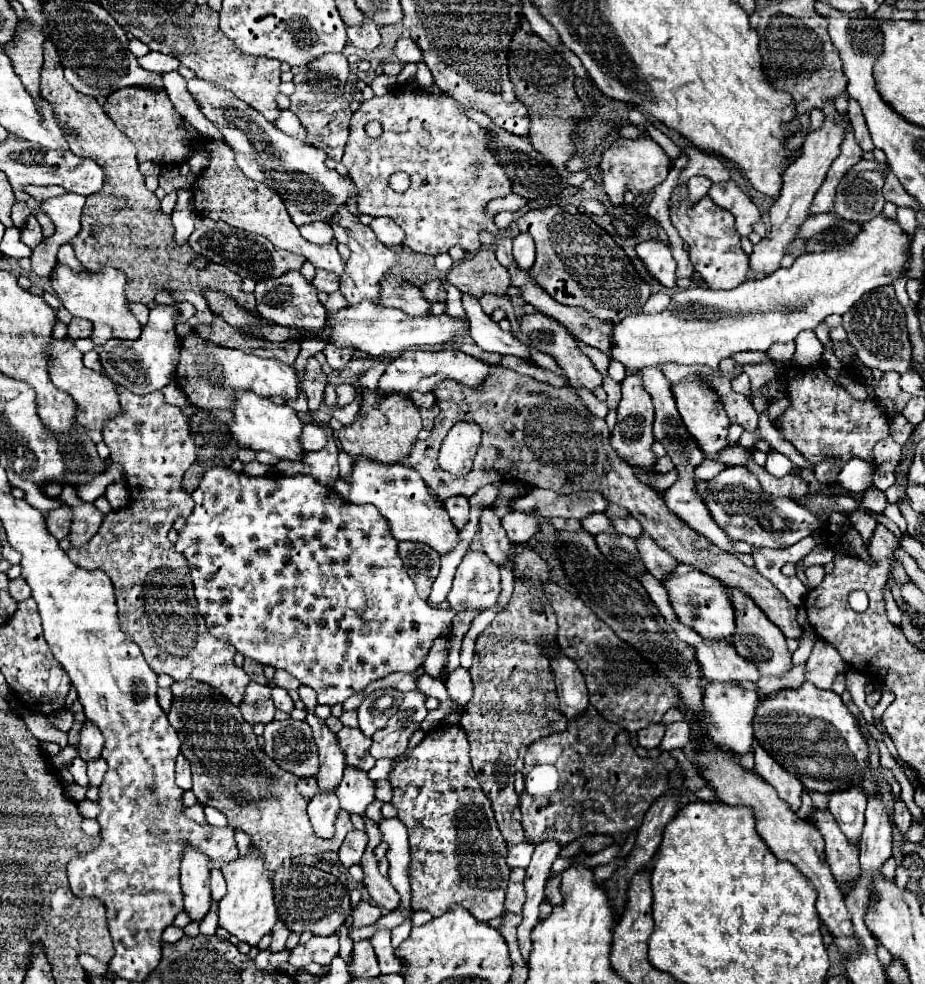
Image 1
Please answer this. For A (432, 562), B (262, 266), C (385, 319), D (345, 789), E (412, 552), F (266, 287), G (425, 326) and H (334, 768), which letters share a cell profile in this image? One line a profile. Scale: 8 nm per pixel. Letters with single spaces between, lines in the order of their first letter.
A E
B
C G
D
F
H

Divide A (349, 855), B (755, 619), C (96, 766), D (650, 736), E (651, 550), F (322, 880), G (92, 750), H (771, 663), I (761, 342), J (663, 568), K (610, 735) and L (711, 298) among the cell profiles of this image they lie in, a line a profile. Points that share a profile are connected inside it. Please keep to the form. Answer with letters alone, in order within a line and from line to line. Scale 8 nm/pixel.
A
B H
C
D
E J
F
G
I L
K

